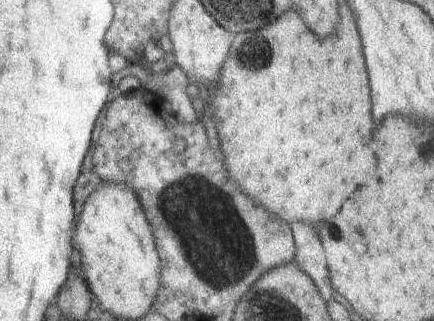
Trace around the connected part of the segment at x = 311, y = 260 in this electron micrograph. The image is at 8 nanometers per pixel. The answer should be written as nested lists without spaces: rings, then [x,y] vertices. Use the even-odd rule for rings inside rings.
[[[292,224],[294,232],[294,257],[291,262],[298,266],[302,272],[306,272],[308,278],[312,278],[314,286],[322,294],[324,300],[332,298],[332,290],[328,288],[328,272],[326,272],[326,260],[324,260],[324,250],[322,244],[314,232],[312,226],[308,224]]]

